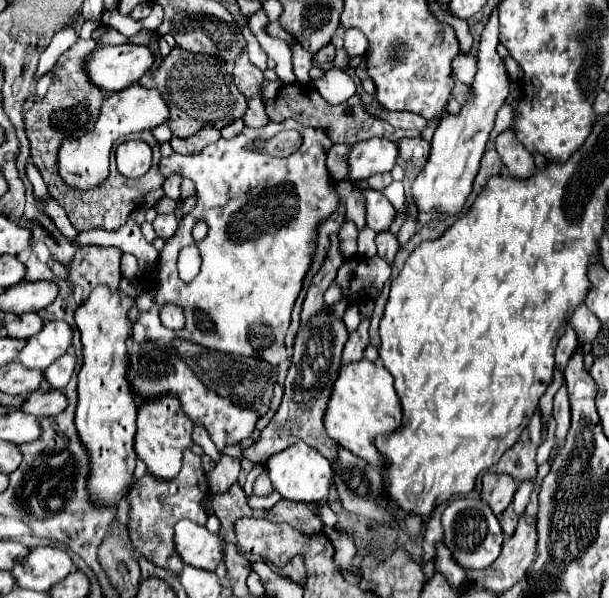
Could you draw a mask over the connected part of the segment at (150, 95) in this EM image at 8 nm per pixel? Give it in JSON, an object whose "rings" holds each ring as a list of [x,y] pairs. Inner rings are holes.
{"rings":[[[131,85],[127,89],[121,89],[119,93],[109,93],[103,99],[99,119],[95,123],[95,129],[81,137],[81,139],[69,139],[63,141],[59,149],[59,173],[67,185],[71,185],[77,191],[87,191],[93,187],[99,187],[107,175],[109,175],[109,151],[111,145],[129,133],[153,129],[169,119],[169,107],[165,105],[163,97],[155,89],[145,89],[141,85]]]}

